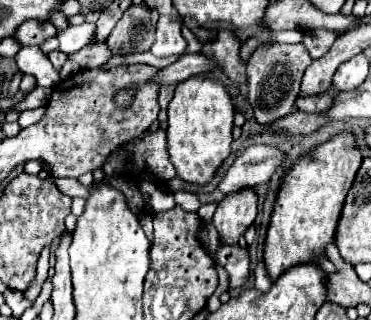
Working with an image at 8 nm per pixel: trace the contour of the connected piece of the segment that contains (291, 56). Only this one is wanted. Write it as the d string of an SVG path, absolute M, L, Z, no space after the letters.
M273 44L265 48L265 52L253 52L247 68L249 68L249 104L253 106L255 118L259 124L273 122L293 112L295 98L299 92L301 76L305 68L311 64L311 56L303 44Z

